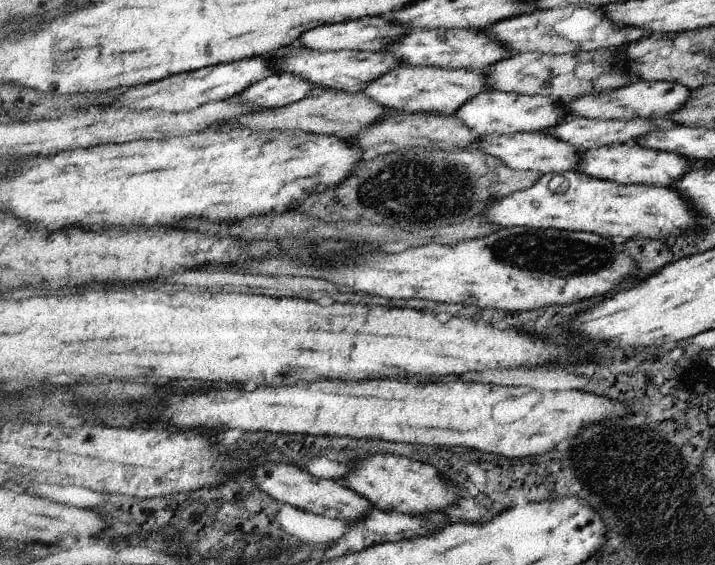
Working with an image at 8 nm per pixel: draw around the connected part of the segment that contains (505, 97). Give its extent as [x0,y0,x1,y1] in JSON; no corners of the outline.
[455,91,568,135]

